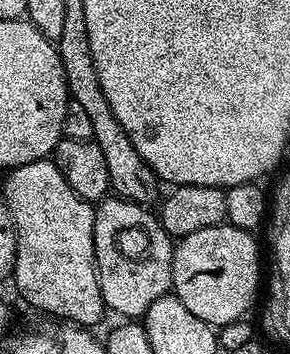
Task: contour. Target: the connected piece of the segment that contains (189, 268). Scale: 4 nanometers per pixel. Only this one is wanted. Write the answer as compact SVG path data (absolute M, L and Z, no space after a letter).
M224 224L201 228L201 232L178 239L171 265L171 284L181 304L185 304L185 308L189 308L197 320L205 320L212 328L218 328L248 313L246 310L254 304L255 293L259 290L259 246L255 243L255 237L252 231Z

